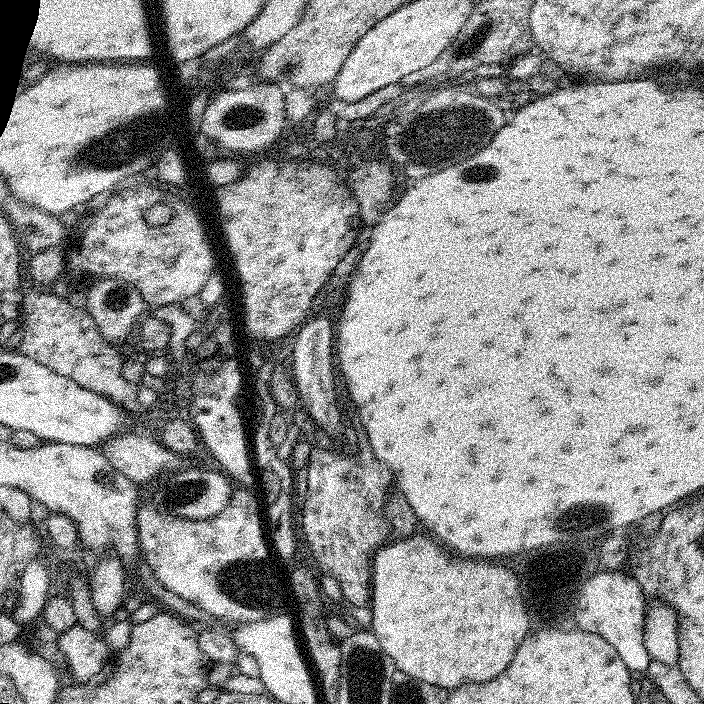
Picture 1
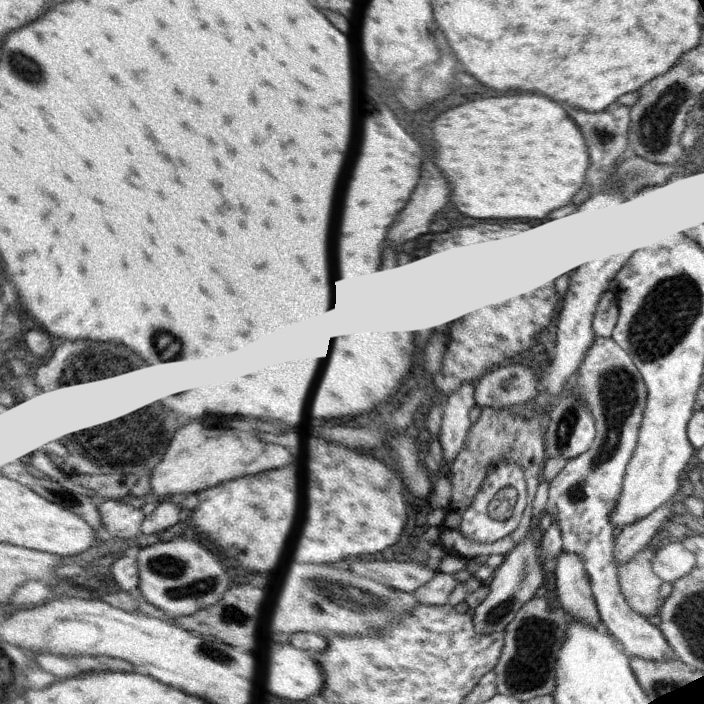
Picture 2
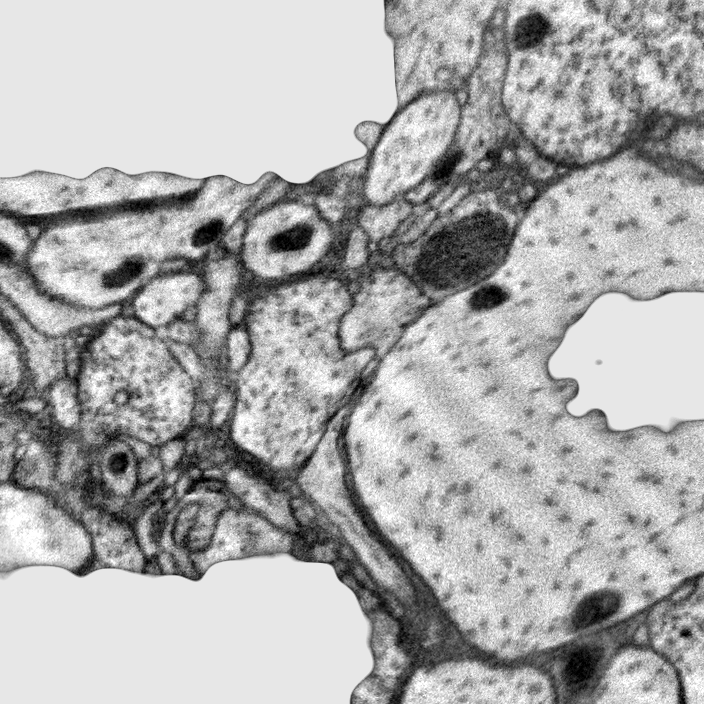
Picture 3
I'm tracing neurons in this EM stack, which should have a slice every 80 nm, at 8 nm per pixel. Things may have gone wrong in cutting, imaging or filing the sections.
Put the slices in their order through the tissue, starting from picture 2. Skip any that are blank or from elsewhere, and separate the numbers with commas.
2, 3, 1

